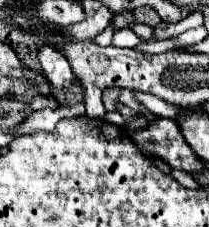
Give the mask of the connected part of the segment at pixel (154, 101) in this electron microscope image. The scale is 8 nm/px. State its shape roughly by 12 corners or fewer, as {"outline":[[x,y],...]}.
{"outline":[[134,91],[138,103],[142,103],[156,117],[174,119],[174,105]]}

